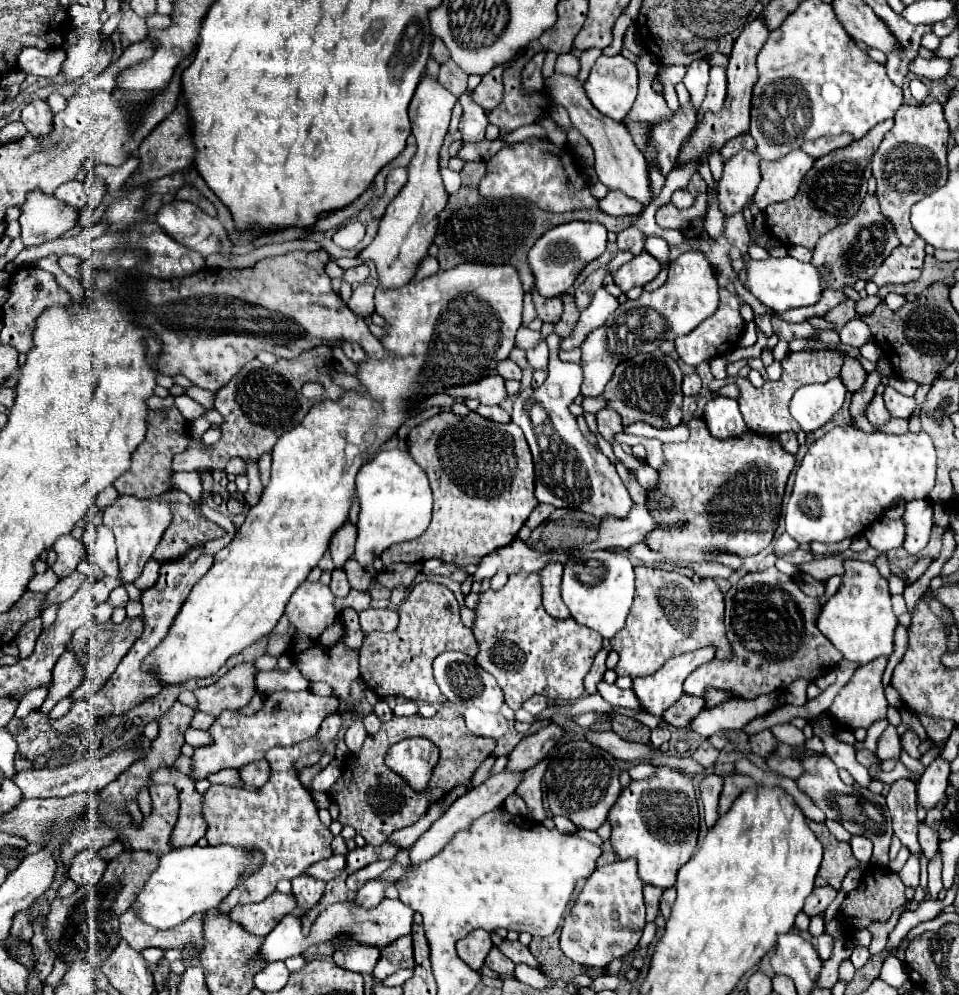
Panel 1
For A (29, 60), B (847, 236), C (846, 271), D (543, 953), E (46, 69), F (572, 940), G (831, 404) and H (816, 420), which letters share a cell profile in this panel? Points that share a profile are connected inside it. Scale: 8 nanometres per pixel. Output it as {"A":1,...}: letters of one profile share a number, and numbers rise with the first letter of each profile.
{"A":1,"B":2,"C":2,"D":3,"E":1,"F":4,"G":5,"H":5}

